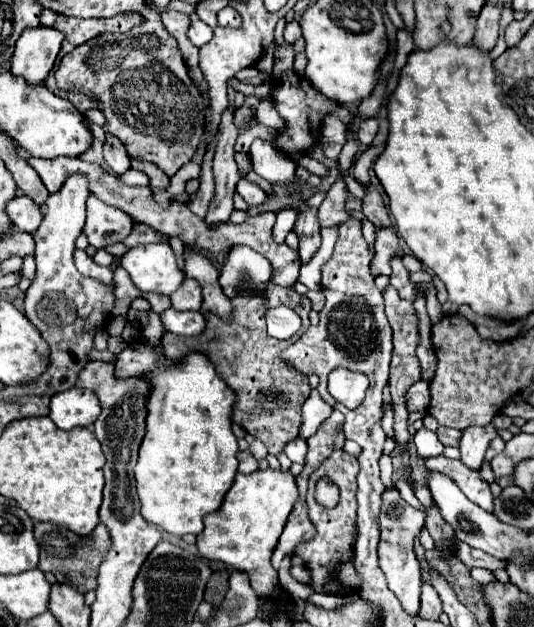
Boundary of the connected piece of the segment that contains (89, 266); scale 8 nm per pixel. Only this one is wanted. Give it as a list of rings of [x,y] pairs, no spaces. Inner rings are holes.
[[[82,249],[74,251],[74,263],[78,267],[78,271],[86,277],[94,277],[94,279],[102,279],[102,283],[110,283],[112,285],[112,271],[108,267],[100,267],[92,261],[92,257],[88,257]]]

